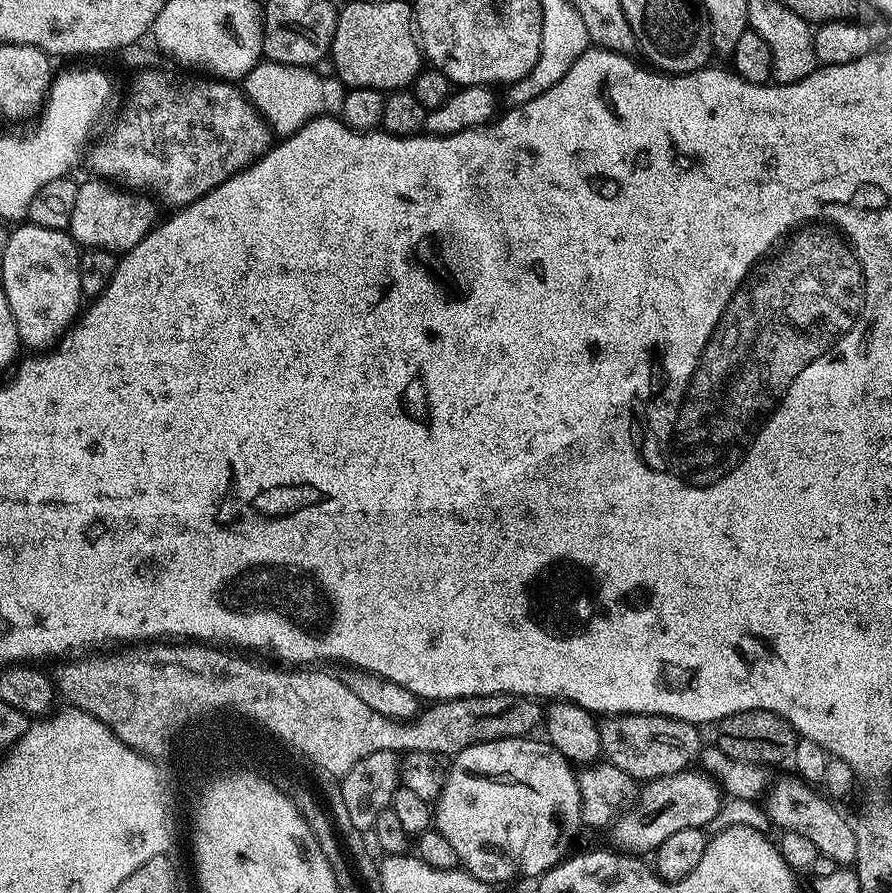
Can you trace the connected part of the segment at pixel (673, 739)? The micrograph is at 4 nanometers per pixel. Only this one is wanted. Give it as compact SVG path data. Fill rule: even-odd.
M612 714L599 721L601 753L607 763L626 770L637 782L647 782L658 776L682 772L697 763L702 752L701 729L695 724L669 716L646 714Z

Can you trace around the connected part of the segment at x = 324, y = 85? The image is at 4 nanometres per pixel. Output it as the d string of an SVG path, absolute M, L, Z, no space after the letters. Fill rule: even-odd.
M265 59L256 64L254 70L250 70L250 74L244 77L244 95L260 111L260 115L277 137L292 136L299 128L319 116L339 113L344 101L345 85L331 75L320 77L316 71L317 69L312 66L303 68Z

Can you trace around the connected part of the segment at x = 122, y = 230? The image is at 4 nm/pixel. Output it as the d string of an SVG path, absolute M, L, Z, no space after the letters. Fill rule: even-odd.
M88 178L88 181L80 184L67 231L81 249L101 248L107 252L123 254L138 246L142 238L146 238L146 234L152 231L158 215L156 216L143 195L133 195L136 196L133 200L128 196L131 195L99 178Z

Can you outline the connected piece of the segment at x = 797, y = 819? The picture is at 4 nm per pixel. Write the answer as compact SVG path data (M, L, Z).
M789 774L785 780L780 780L776 785L769 787L766 792L766 811L768 819L773 825L777 824L777 829L794 834L803 834L805 838L810 838L814 846L818 846L820 855L834 858L838 866L852 866L856 862L856 830L851 823L848 824L840 817L840 812L835 803L827 795L821 794L813 785L804 783L803 780L795 775Z

